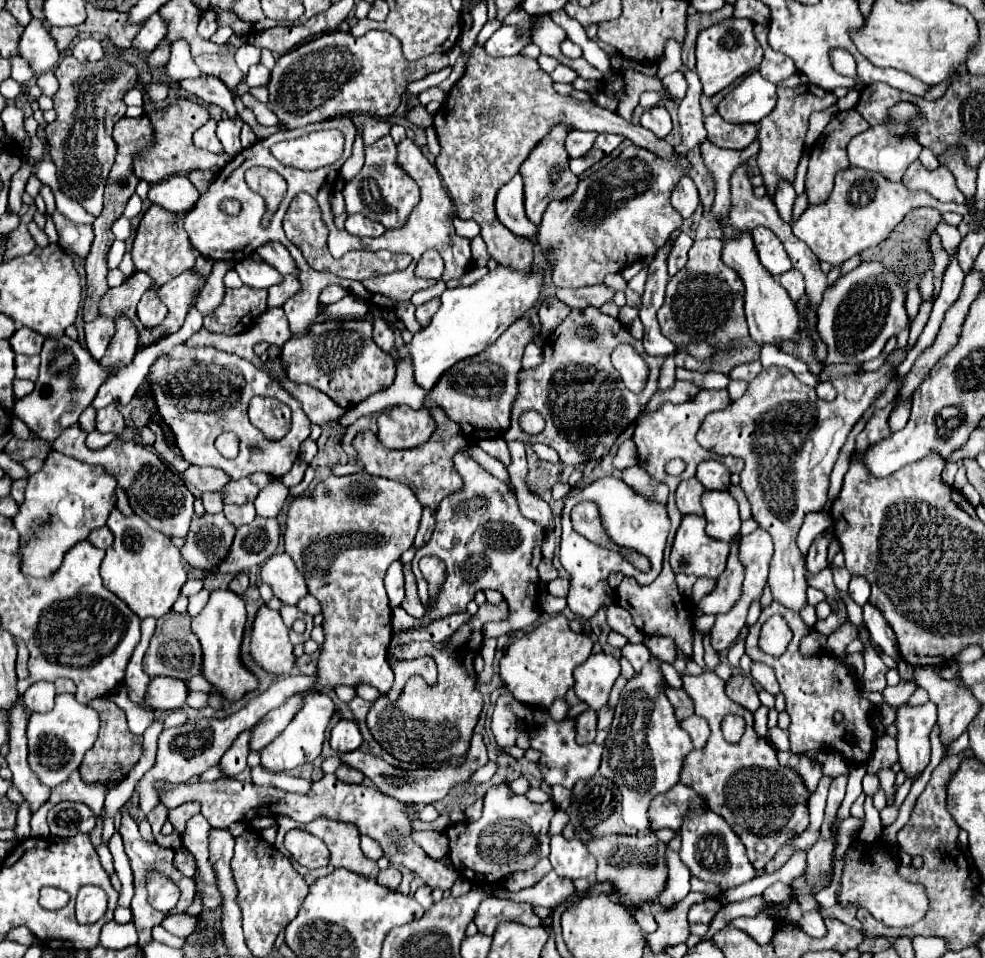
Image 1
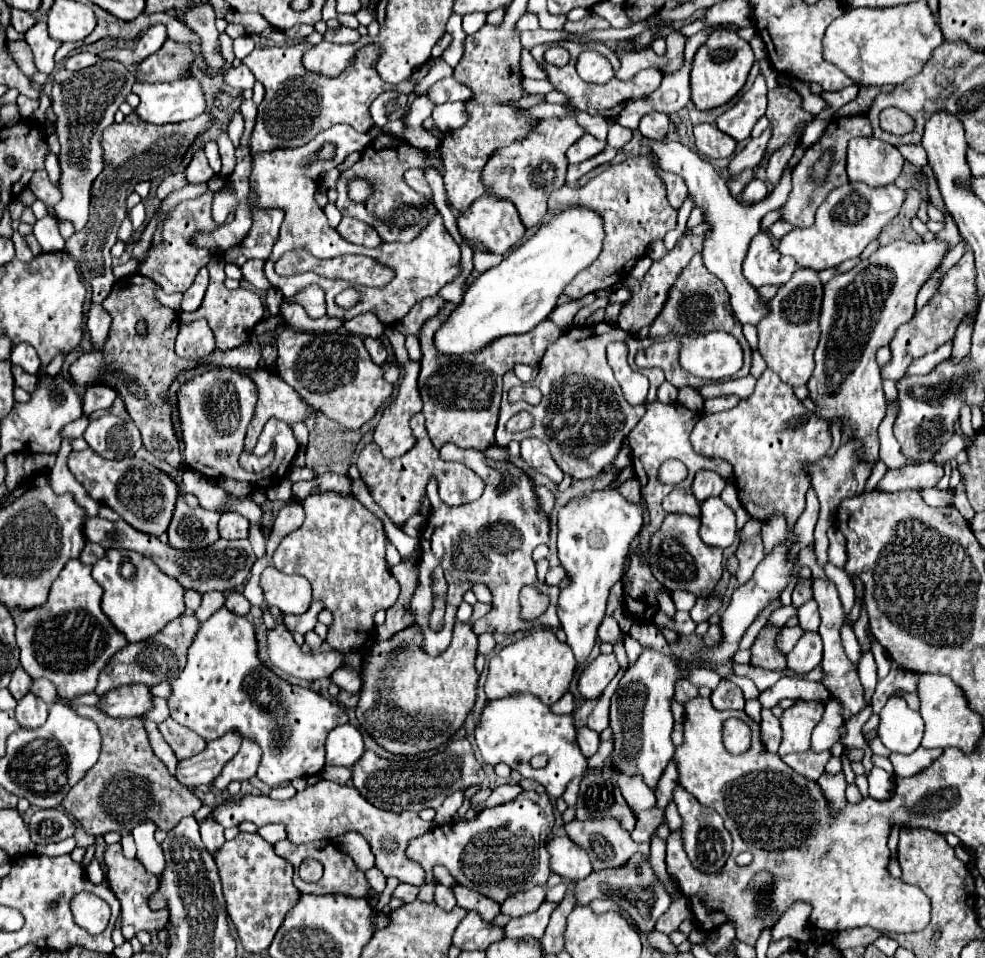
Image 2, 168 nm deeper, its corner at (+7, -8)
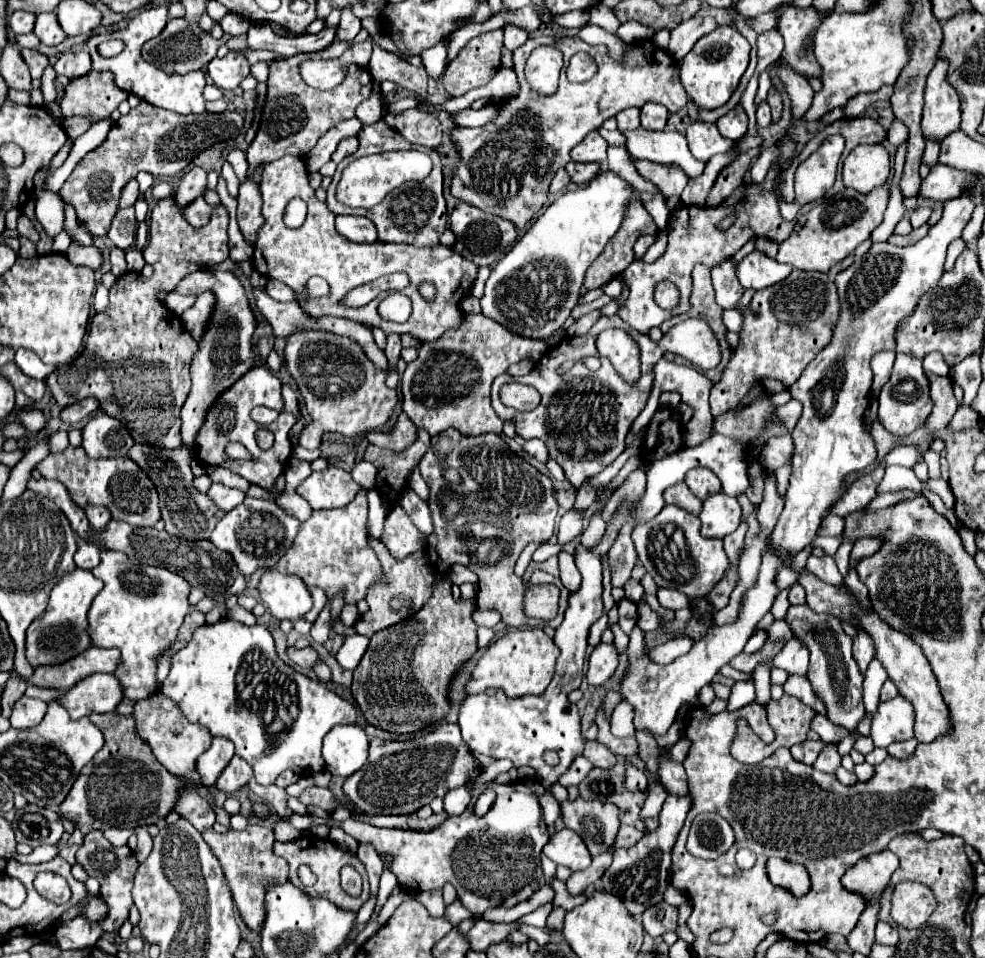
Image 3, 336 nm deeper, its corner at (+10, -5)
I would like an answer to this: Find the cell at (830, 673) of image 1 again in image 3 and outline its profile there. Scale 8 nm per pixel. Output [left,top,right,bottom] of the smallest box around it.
[766,695,814,747]

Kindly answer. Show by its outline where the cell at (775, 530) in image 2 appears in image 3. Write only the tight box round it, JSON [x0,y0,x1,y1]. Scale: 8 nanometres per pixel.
[775,460,792,495]

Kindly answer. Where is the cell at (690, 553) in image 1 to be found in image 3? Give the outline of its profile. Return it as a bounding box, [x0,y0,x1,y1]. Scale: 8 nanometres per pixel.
[632,505,730,597]

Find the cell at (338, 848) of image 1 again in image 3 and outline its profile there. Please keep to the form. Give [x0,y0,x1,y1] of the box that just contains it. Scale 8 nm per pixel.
[274,835,370,913]

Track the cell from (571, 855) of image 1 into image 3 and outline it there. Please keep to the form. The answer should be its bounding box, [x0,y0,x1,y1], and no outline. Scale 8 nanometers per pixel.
[544,829,592,871]

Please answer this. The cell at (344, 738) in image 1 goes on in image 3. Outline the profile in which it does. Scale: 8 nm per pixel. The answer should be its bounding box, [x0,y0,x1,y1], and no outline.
[322,725,368,777]

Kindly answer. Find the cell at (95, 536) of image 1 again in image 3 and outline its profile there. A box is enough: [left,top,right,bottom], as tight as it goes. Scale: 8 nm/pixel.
[74,541,100,571]

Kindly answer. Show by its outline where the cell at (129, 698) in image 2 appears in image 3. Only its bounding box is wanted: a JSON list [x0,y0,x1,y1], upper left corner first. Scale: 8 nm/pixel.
[58,673,122,719]

